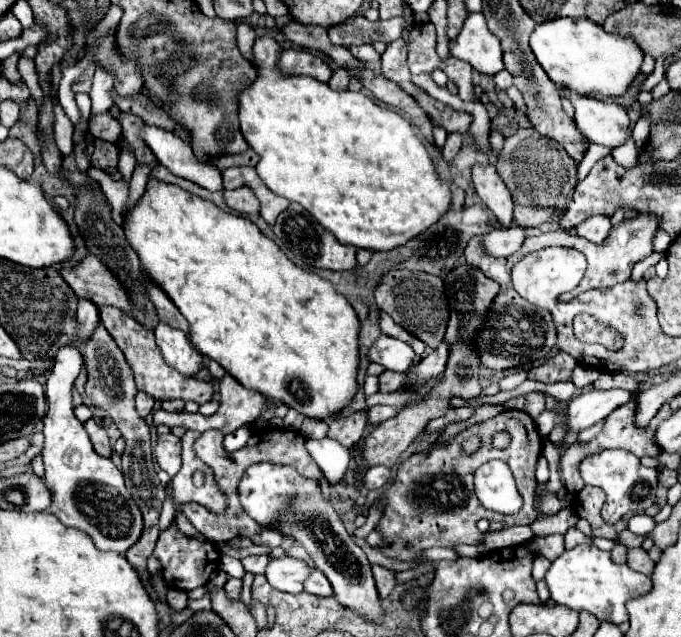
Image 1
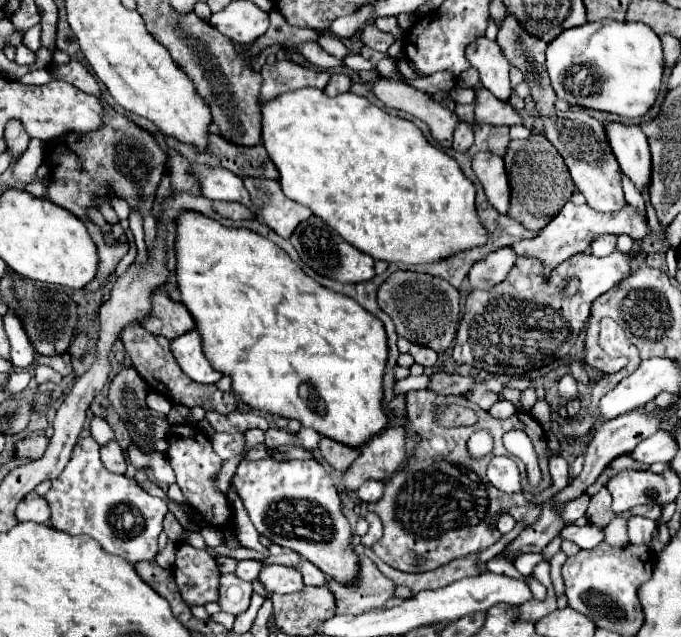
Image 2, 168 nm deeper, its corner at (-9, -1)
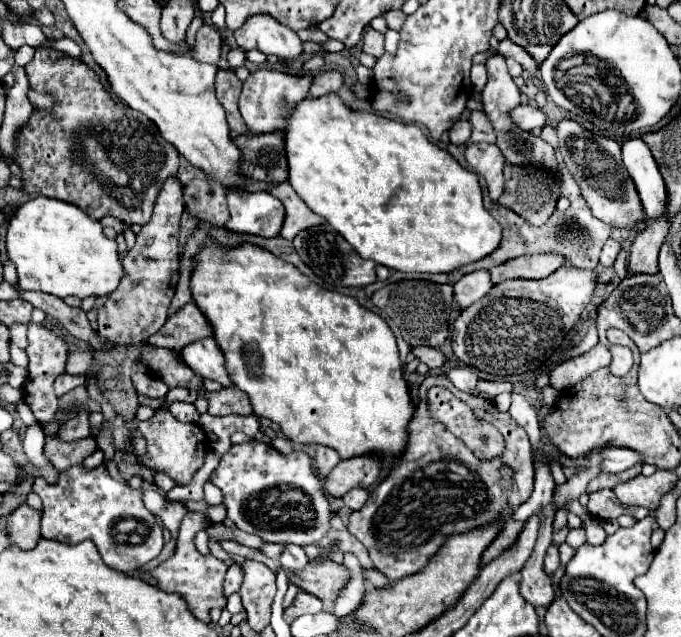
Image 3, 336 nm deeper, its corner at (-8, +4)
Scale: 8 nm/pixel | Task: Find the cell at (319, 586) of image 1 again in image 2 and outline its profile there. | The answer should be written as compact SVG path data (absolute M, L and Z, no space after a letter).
M302 559L300 563L296 563L294 569L302 573L304 585L314 585L314 587L316 587L316 585L324 585L324 581L326 581L326 575L324 575L316 565L312 565L312 563L306 561L306 559Z

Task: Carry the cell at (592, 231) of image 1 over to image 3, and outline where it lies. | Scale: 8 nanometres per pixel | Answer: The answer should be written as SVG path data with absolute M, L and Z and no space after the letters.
M609 238L609 240L603 244L603 248L601 248L601 260L599 260L599 262L601 262L603 266L611 266L611 264L615 262L615 258L617 258L619 248L621 248L621 244L619 244L617 240Z

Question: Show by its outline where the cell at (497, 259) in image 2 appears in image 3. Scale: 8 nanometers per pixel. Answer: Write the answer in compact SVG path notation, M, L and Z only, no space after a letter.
M475 270L465 274L455 286L455 302L461 308L471 306L473 302L481 300L485 294L489 294L489 290L493 288L489 270Z

